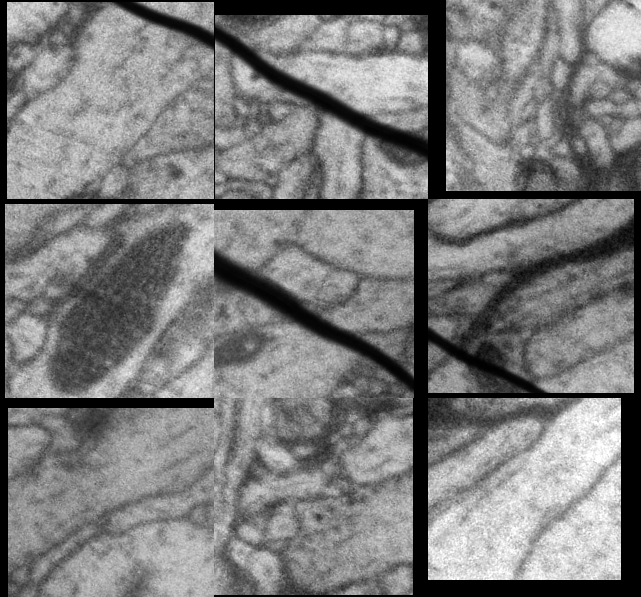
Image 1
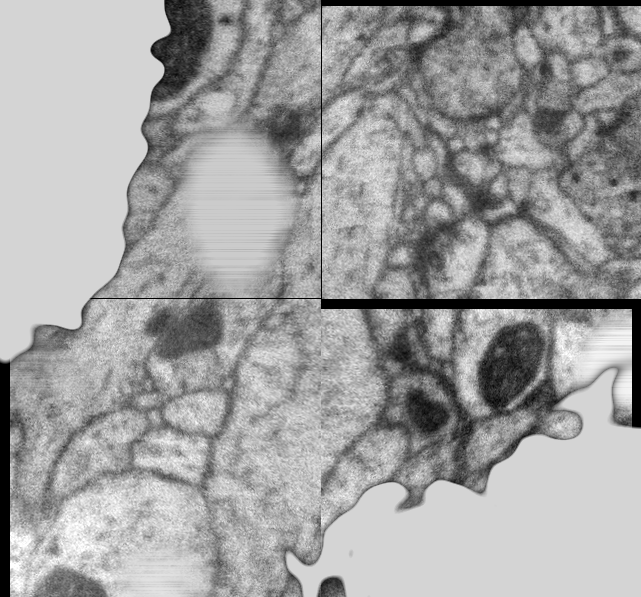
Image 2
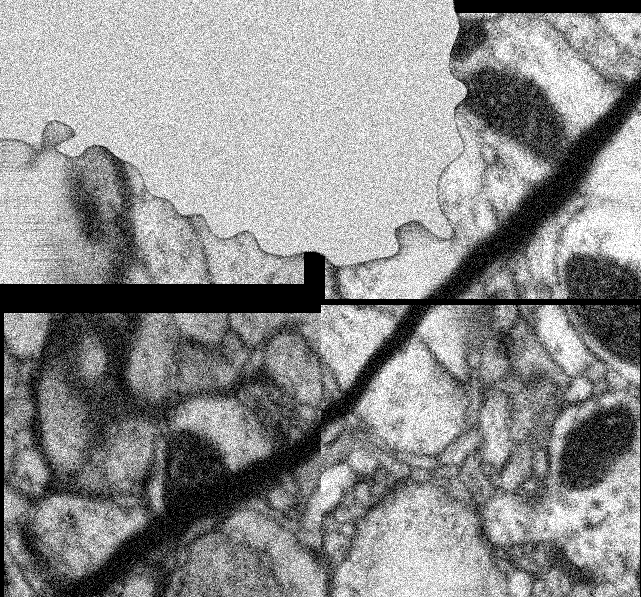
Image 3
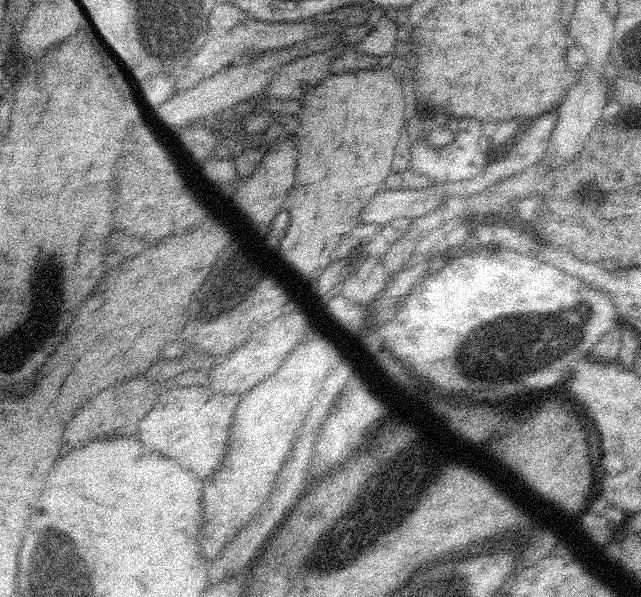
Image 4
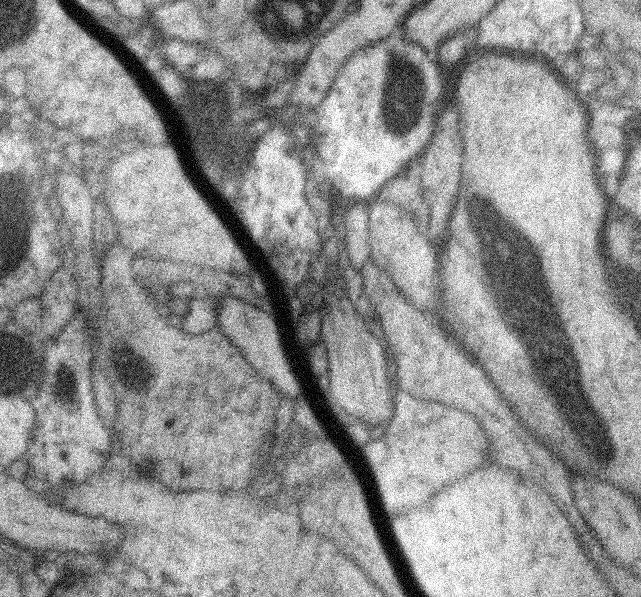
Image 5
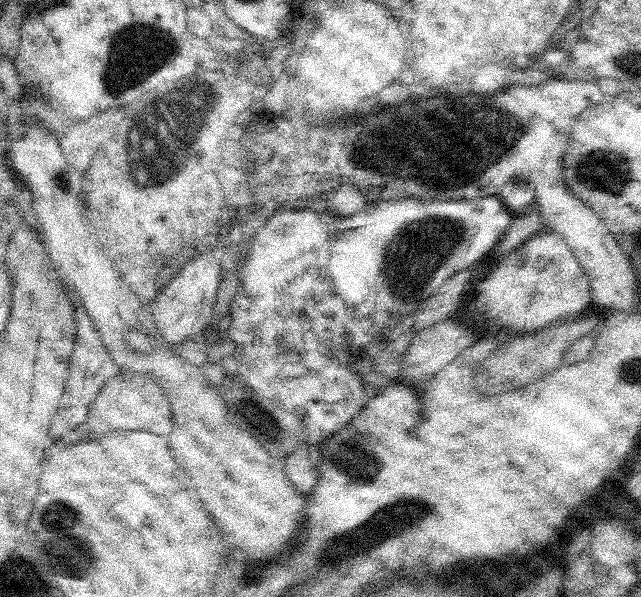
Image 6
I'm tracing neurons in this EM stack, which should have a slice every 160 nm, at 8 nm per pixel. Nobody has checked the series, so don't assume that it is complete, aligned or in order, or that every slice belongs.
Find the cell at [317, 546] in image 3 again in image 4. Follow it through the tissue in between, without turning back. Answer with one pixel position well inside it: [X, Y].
[461, 160]

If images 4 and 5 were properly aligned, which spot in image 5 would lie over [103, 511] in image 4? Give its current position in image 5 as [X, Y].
[460, 586]

